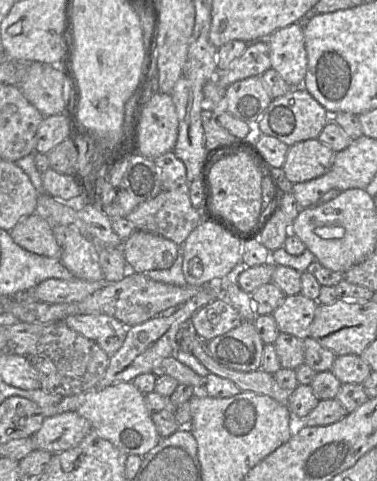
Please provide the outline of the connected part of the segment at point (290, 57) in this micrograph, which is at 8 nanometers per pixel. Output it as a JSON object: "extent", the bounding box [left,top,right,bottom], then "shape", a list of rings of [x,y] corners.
{"extent":[268,22,307,87],"shape":[[[303,22],[279,29],[268,37],[271,68],[276,70],[287,84],[302,87],[307,72],[307,53]]]}

